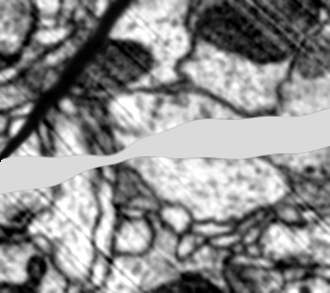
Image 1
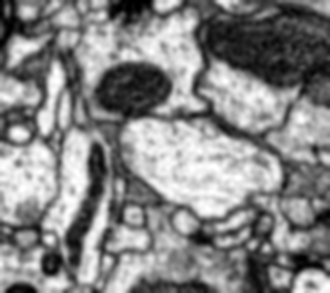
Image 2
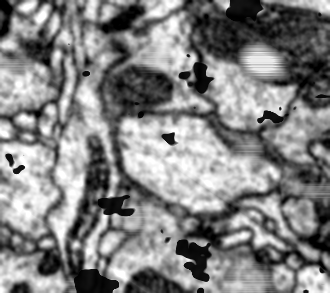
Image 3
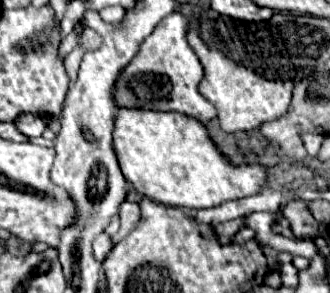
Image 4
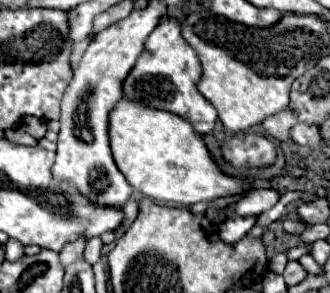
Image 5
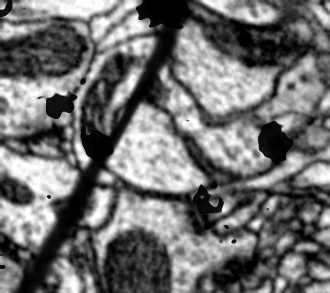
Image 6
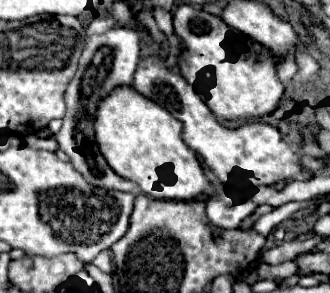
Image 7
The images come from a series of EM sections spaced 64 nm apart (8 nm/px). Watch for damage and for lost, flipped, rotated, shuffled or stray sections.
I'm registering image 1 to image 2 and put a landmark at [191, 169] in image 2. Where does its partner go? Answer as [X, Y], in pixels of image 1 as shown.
[182, 170]

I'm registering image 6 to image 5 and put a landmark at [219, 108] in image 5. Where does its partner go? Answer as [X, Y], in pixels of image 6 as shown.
[200, 97]

